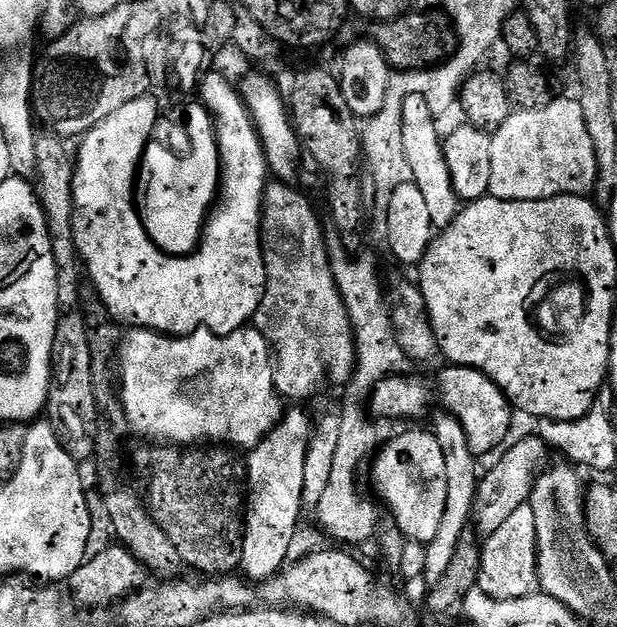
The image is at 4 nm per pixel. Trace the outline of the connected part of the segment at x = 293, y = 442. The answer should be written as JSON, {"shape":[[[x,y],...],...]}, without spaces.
{"shape":[[[296,406],[285,411],[280,423],[247,453],[248,488],[244,514],[244,553],[242,572],[249,581],[267,582],[289,563],[288,551],[300,524],[300,511],[306,508],[304,471],[308,444],[313,437],[313,417]]]}

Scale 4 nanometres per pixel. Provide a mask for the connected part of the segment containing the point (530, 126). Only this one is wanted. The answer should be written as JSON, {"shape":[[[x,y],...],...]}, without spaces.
{"shape":[[[558,98],[554,102],[550,102],[550,106],[542,106],[541,108],[522,108],[513,111],[510,118],[506,118],[506,122],[502,122],[502,126],[492,136],[492,145],[494,146],[494,170],[490,174],[489,193],[499,200],[545,200],[551,196],[582,196],[587,197],[596,186],[596,159],[594,158],[594,142],[590,140],[590,130],[586,128],[586,118],[582,114],[582,106],[579,99],[564,100]]]}

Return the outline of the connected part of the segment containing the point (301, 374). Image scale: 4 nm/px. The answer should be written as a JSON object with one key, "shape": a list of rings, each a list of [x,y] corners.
{"shape":[[[272,182],[264,192],[264,214],[262,217],[262,243],[264,264],[268,267],[268,286],[260,309],[256,311],[254,326],[268,339],[278,363],[276,390],[281,397],[292,402],[308,400],[324,383],[328,376],[336,384],[347,385],[356,371],[356,331],[344,305],[343,296],[336,284],[336,272],[328,261],[328,244],[324,241],[324,228],[316,208],[288,182]]]}

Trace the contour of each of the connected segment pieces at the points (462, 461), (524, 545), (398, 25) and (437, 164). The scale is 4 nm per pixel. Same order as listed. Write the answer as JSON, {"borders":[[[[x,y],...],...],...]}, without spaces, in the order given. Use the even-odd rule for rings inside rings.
{"borders":[[[[443,414],[436,420],[434,435],[436,441],[442,446],[442,454],[446,458],[446,470],[448,471],[448,497],[446,498],[446,510],[442,514],[442,526],[438,526],[438,534],[427,541],[426,550],[426,570],[423,579],[429,585],[436,584],[446,570],[450,567],[450,562],[454,562],[454,552],[458,550],[458,542],[464,532],[469,531],[470,521],[474,516],[476,506],[476,489],[478,487],[478,472],[476,476],[476,463],[478,457],[468,445],[466,430],[460,421],[451,414]]],[[[525,506],[514,510],[498,530],[494,530],[483,541],[480,554],[479,586],[494,599],[518,599],[537,591],[540,582],[538,564],[538,530],[534,520],[534,510]]],[[[436,10],[409,11],[393,20],[373,23],[370,39],[382,50],[389,68],[398,72],[415,72],[441,65],[456,55],[458,33],[449,17]]],[[[408,96],[402,106],[402,140],[406,158],[413,170],[413,181],[426,194],[426,202],[430,209],[432,227],[436,230],[449,228],[454,218],[462,207],[460,195],[454,188],[454,182],[450,176],[450,166],[446,164],[444,157],[444,140],[442,132],[436,129],[437,117],[433,115],[426,98],[420,96]]]]}

